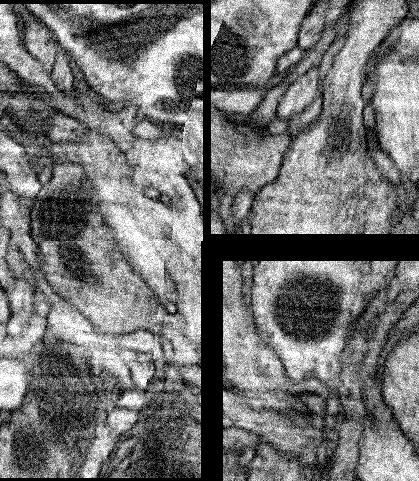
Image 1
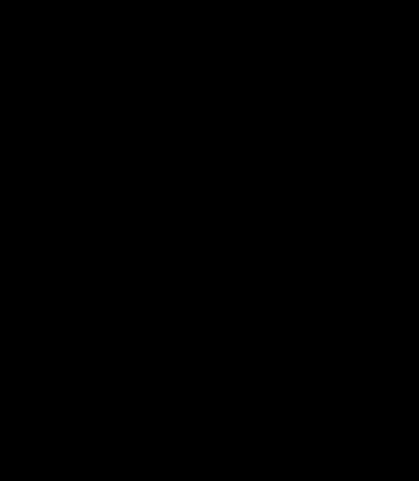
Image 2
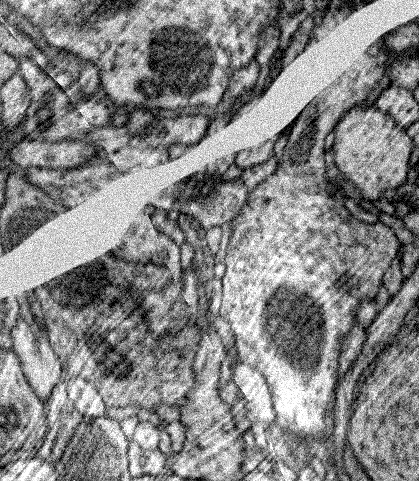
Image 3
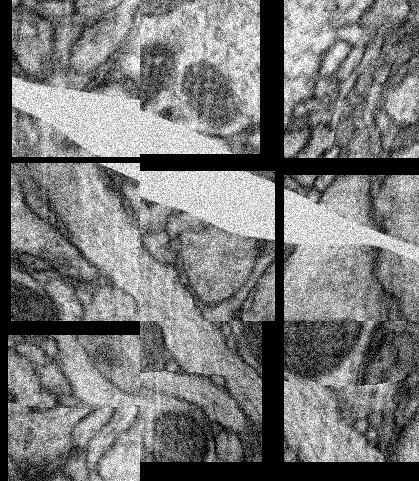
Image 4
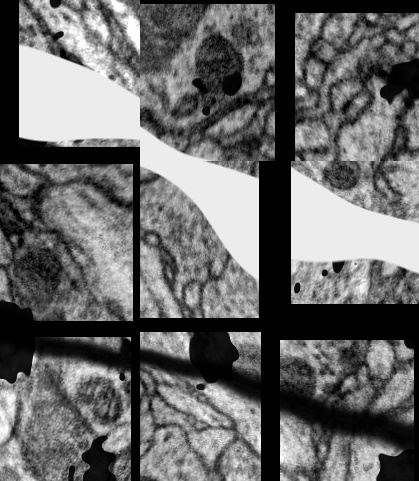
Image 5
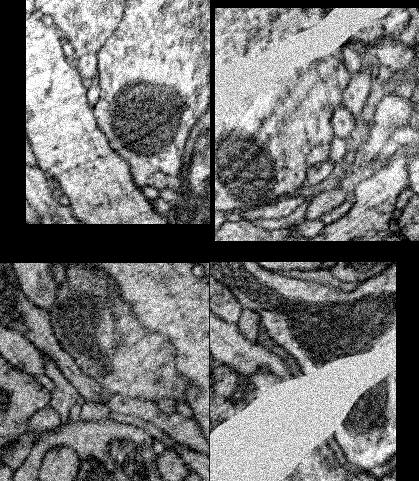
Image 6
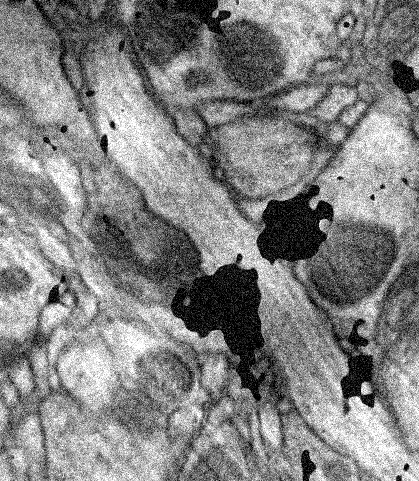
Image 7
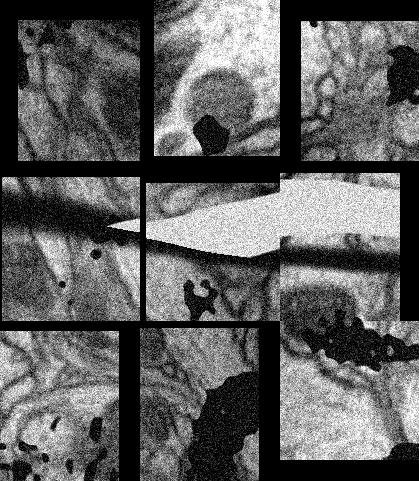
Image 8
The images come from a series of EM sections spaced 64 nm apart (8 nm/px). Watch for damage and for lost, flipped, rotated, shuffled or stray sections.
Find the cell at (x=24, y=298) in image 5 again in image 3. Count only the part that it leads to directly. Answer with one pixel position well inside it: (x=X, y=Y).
(x=96, y=328)

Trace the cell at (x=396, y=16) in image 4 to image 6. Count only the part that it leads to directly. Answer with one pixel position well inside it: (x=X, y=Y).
(x=396, y=56)

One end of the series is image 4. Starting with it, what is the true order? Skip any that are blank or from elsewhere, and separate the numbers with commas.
4, 7, 8, 6, 5, 1, 3

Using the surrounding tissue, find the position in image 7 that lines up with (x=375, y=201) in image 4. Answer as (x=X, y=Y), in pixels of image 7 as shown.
(x=418, y=134)

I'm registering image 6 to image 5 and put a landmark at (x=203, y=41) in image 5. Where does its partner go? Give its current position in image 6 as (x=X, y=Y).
(x=223, y=136)

